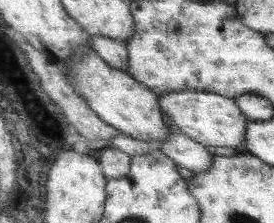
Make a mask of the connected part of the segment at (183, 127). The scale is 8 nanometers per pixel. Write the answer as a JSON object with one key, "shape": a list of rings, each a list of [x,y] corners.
{"shape":[[[174,91],[159,97],[160,108],[174,121],[174,126],[188,137],[204,146],[239,148],[246,145],[247,126],[250,121],[244,116],[236,99],[204,91]]]}

